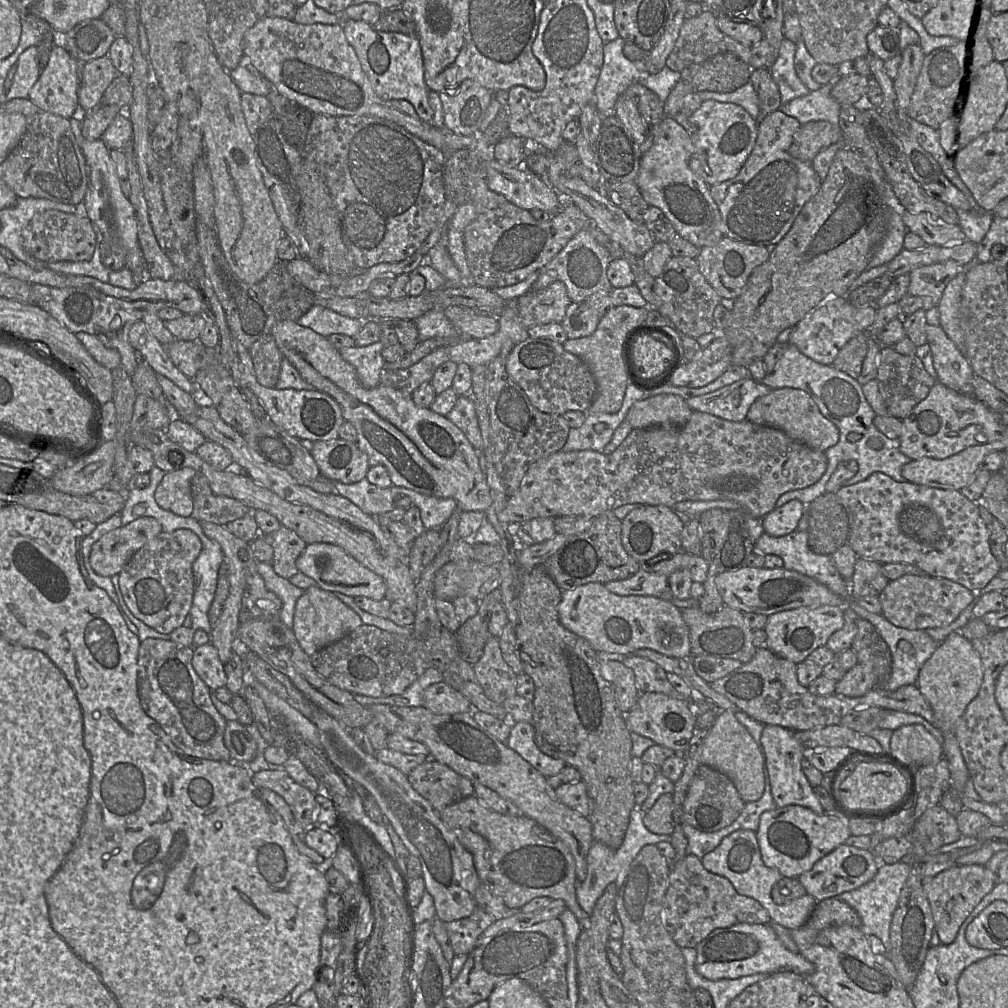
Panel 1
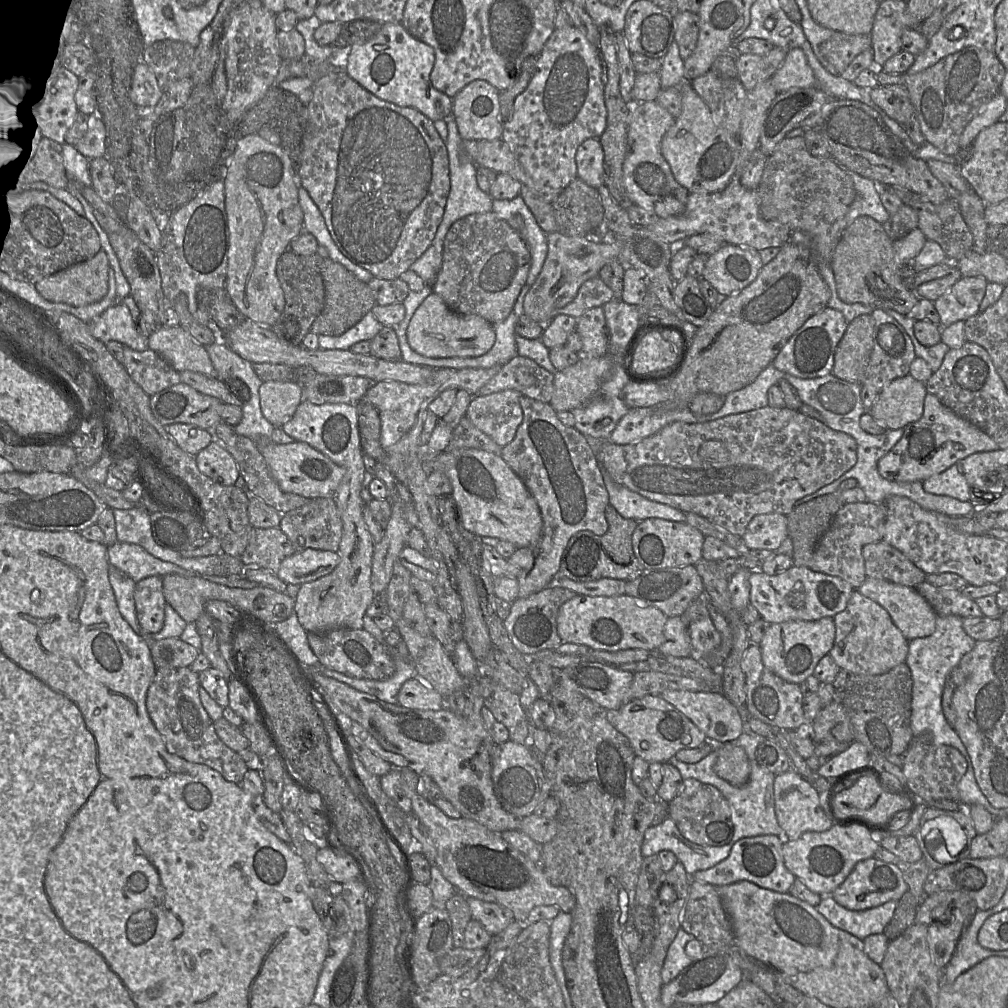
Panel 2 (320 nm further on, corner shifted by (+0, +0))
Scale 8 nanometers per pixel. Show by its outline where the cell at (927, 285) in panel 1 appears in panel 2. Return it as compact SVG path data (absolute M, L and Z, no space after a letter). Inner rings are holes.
M982 276L962 277L945 294L934 301L940 327L965 321L979 313L988 281Z

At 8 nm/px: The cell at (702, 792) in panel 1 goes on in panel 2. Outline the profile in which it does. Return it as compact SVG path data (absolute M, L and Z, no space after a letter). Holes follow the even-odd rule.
M703 784L690 797L676 795L668 803L668 817L688 841L704 846L724 846L734 834L731 807L724 795L713 785Z

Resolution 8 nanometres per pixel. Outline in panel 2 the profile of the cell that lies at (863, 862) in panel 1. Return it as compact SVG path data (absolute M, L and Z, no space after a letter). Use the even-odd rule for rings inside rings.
M872 857L859 861L831 896L844 908L861 911L880 906L891 900L899 901L907 891L909 887L903 878L902 865L887 863Z

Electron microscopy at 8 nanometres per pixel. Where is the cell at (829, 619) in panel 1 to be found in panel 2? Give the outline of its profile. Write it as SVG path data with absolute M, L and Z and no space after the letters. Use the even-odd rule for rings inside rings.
M833 617L816 621L787 621L771 624L761 643L764 665L785 681L800 684L813 675L818 662L829 654L835 642L835 622Z

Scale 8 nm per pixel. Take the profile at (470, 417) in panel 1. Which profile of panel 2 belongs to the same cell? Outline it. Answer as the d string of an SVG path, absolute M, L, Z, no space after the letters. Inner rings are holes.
M516 390L472 396L465 416L476 428L503 447L514 439L522 422L521 396Z

